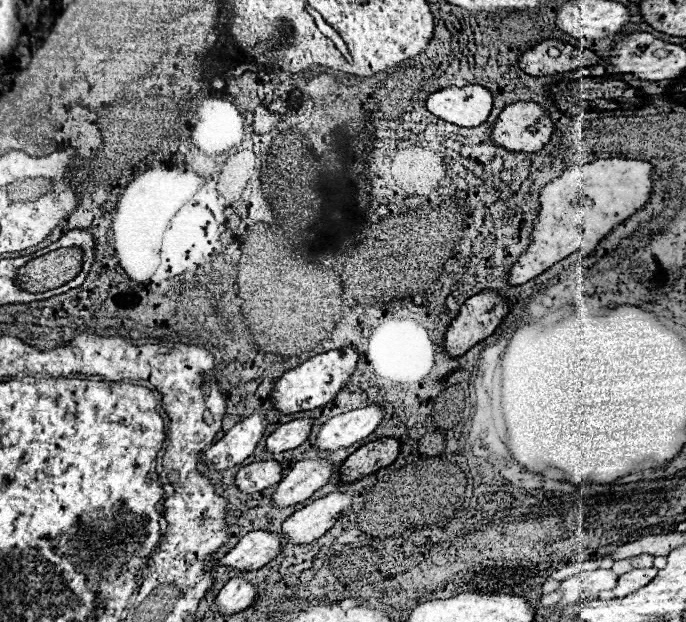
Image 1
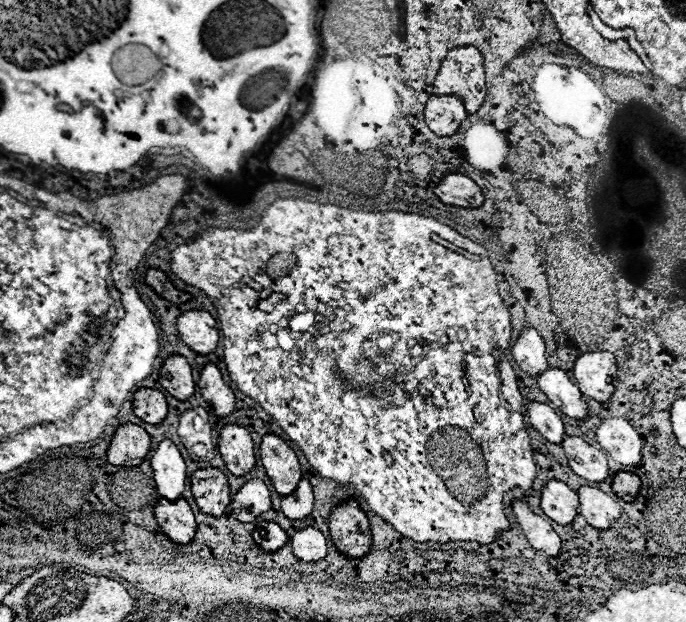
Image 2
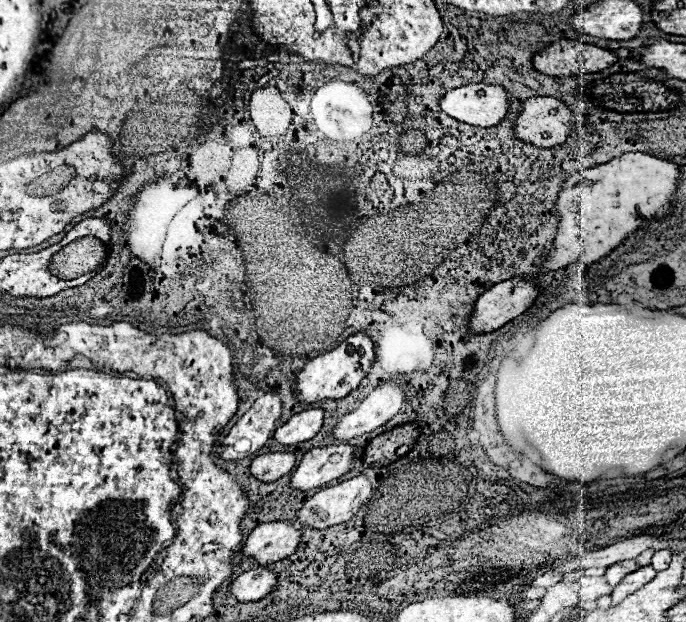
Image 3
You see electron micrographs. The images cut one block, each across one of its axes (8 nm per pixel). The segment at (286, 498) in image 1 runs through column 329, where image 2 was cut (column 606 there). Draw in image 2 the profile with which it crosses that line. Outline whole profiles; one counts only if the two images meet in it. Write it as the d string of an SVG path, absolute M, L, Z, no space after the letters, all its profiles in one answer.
M566 436L562 444L568 464L576 476L590 482L606 482L610 480L610 470L606 462L606 454L598 448L590 446L586 440L578 436Z

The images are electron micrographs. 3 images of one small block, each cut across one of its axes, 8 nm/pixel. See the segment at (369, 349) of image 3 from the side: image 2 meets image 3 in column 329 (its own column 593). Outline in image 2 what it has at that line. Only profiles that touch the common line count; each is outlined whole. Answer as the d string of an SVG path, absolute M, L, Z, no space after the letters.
M586 352L574 364L574 378L584 396L608 402L616 390L616 358L610 352Z

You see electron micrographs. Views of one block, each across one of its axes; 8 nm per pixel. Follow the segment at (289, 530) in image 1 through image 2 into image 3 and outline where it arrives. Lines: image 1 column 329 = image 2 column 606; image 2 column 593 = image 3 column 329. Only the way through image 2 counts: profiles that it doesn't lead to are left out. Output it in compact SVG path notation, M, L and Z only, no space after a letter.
M366 474L344 480L336 486L322 488L298 510L298 522L304 528L324 530L348 522L372 494L372 482Z

